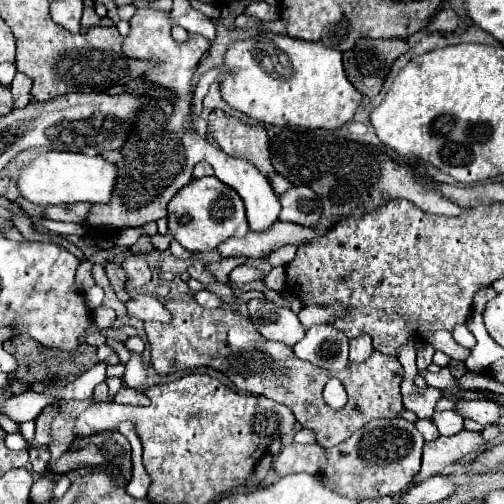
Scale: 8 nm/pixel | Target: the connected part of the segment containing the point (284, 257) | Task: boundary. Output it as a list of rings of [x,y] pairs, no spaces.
[[[286,245],[286,247],[276,249],[276,251],[268,257],[268,261],[270,261],[274,267],[278,267],[278,265],[288,265],[288,261],[292,261],[294,255],[296,255],[296,245]]]

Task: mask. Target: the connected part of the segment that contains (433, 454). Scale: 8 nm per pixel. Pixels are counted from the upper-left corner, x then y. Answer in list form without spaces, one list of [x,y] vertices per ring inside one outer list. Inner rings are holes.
[[[462,431],[452,437],[438,437],[432,443],[424,445],[424,455],[422,455],[422,469],[414,475],[414,483],[420,483],[428,477],[438,475],[444,471],[448,465],[456,463],[464,455],[476,451],[484,443],[480,433],[472,431]]]

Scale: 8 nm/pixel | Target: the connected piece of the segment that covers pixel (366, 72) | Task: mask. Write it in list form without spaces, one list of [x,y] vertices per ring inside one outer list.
[[[360,39],[354,49],[344,51],[348,81],[366,97],[376,97],[396,57],[408,51],[404,39]]]

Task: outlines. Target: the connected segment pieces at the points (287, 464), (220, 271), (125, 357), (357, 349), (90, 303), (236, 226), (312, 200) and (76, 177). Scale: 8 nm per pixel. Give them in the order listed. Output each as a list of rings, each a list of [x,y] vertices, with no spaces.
[[[290,443],[274,459],[274,473],[278,477],[294,475],[294,473],[316,475],[322,463],[324,463],[324,447],[320,447],[318,443],[312,443],[312,445]]]
[[[232,257],[224,258],[220,262],[215,262],[207,265],[207,269],[210,270],[214,277],[222,284],[226,284],[228,281],[228,275],[231,271],[240,265],[243,265],[247,261],[244,257]]]
[[[107,338],[106,344],[115,350],[119,357],[119,361],[123,365],[129,361],[131,352],[124,346],[123,343],[112,338]]]
[[[360,335],[360,337],[350,339],[350,361],[362,363],[372,355],[372,351],[374,347],[372,347],[370,335]]]
[[[98,285],[90,287],[88,291],[84,291],[84,303],[86,303],[86,307],[88,307],[90,311],[96,311],[96,309],[102,305],[102,297],[104,297],[104,291],[102,291],[102,287],[98,287]]]
[[[216,177],[192,179],[182,187],[168,205],[168,233],[188,251],[214,251],[220,241],[228,237],[242,237],[248,233],[246,209],[242,197]]]
[[[290,187],[284,195],[280,195],[280,203],[280,221],[310,227],[320,219],[320,199],[308,187]]]
[[[44,151],[18,173],[20,195],[36,205],[62,205],[62,203],[106,203],[112,197],[116,181],[116,167],[104,161],[100,155],[88,157],[84,153],[70,151]]]

